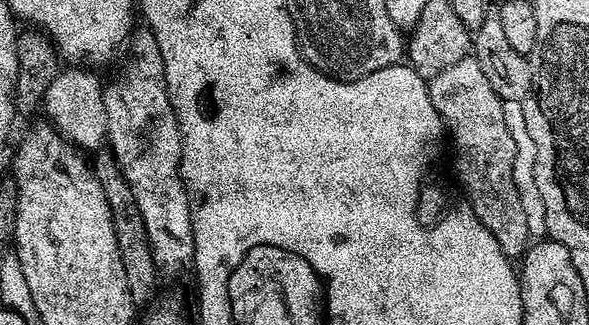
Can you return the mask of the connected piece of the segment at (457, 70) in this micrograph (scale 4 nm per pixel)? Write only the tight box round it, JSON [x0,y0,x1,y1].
[428,56,531,260]

